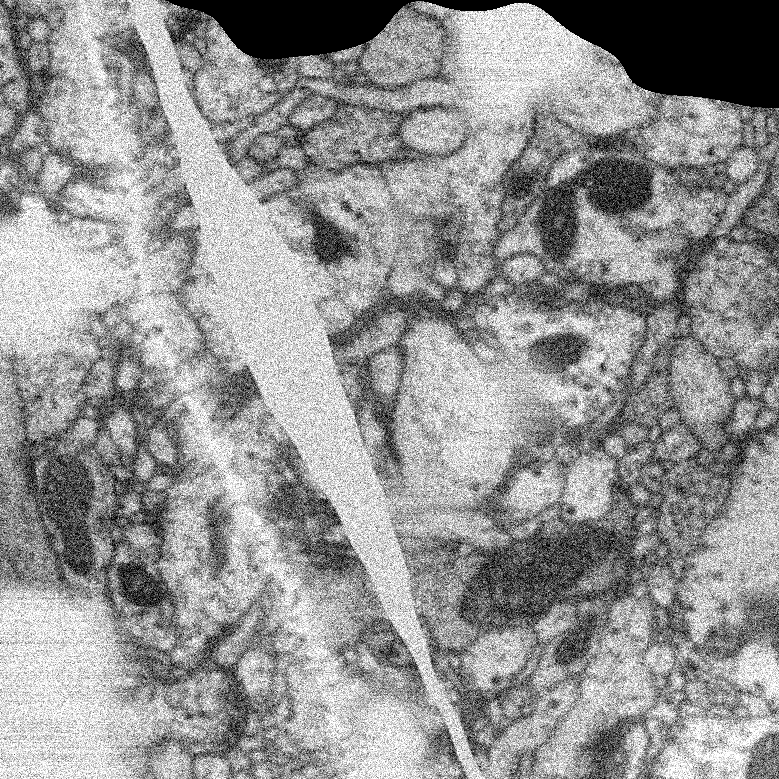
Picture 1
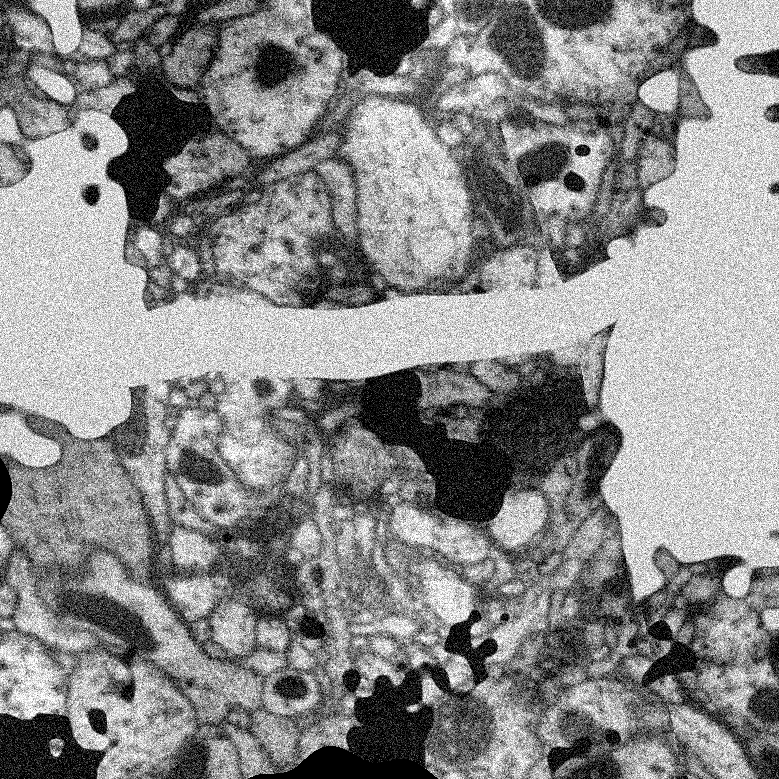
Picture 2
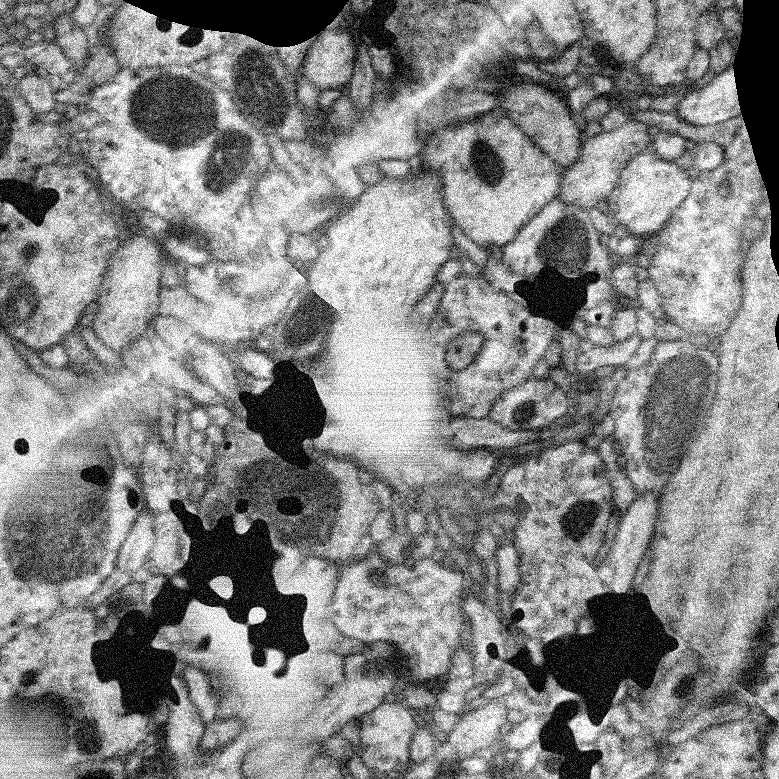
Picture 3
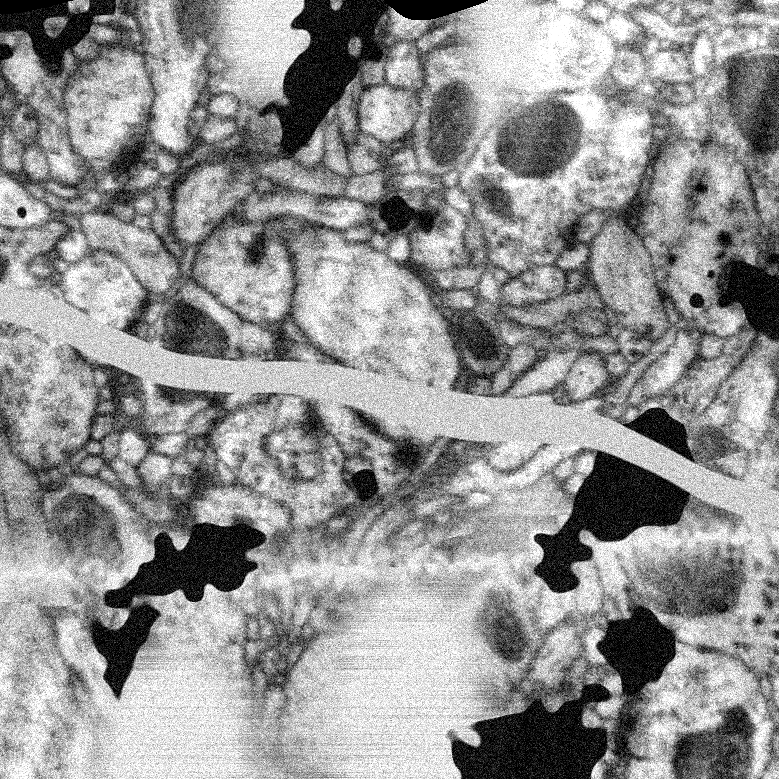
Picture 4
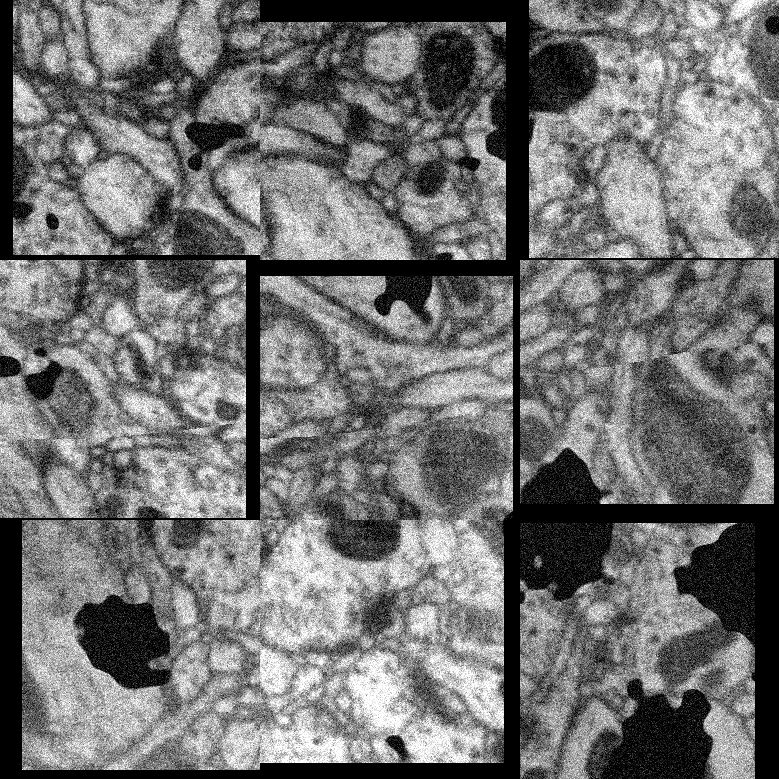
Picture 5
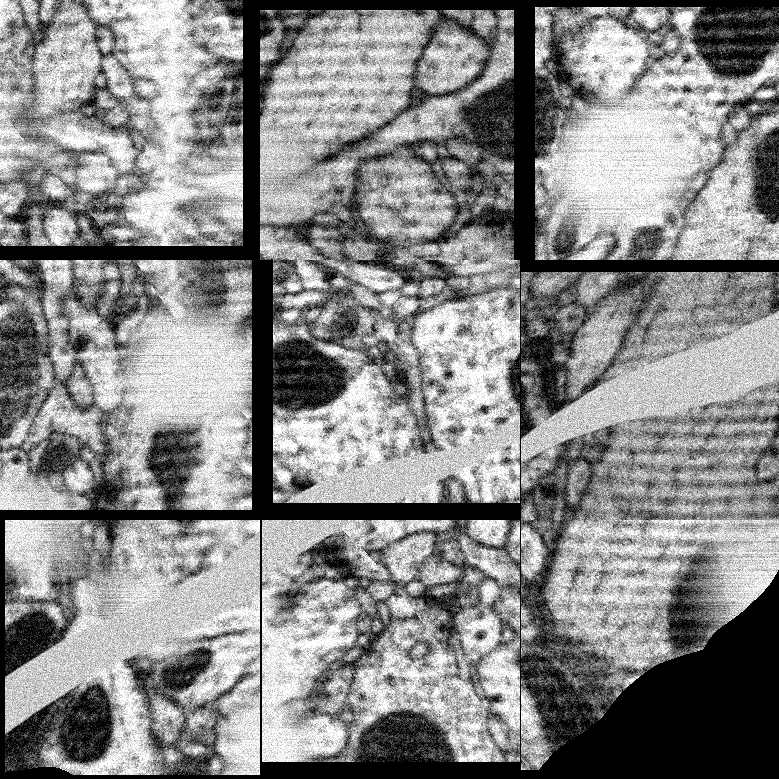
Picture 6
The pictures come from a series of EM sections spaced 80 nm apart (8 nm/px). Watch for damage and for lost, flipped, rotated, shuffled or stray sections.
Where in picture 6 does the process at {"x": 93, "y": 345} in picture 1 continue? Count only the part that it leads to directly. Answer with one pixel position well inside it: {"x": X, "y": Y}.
{"x": 736, "y": 37}

